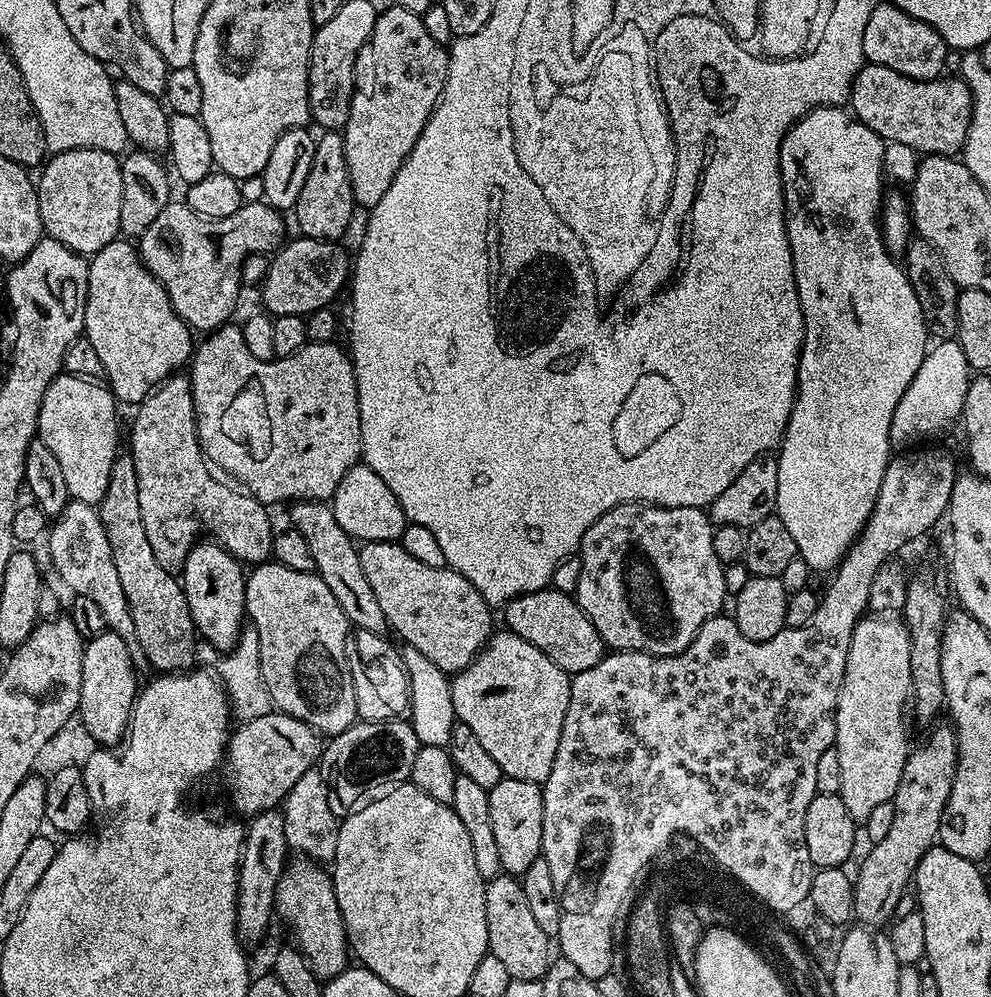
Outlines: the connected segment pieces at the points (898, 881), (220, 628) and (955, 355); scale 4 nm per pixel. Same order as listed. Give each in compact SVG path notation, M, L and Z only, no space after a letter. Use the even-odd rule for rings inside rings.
M937 723L929 732L932 733L908 753L902 782L898 782L898 790L892 799L894 818L886 838L869 847L860 864L860 877L855 877L854 916L861 925L884 926L893 919L898 898L909 891L918 862L937 843L952 779L956 777L958 746L956 729L951 723Z
M198 542L188 551L182 569L182 587L186 602L190 606L190 614L199 639L209 643L217 653L232 651L239 641L240 628L246 623L245 579L246 572L240 561L235 560L220 544Z
M955 338L950 340L940 340L936 345L929 347L928 354L925 356L922 366L918 366L918 374L914 374L914 382L910 382L910 386L906 386L906 394L902 394L902 402L898 402L898 410L894 410L894 418L890 422L890 438L892 439L892 447L896 450L908 450L913 446L923 445L931 436L940 436L952 423L959 421L964 414L964 403L966 402L966 390L970 383L970 369L966 362L966 354L962 354L962 346Z

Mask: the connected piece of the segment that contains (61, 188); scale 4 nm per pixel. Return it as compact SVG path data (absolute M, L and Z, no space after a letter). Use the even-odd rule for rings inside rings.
M66 150L57 152L39 169L36 184L44 231L62 246L91 258L111 240L121 235L122 170L121 157L106 150Z

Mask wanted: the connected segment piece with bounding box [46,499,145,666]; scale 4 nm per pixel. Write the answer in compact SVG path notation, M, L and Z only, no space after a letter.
M69 499L68 505L51 521L46 532L47 540L48 556L52 559L61 582L66 587L73 588L75 595L85 595L98 606L107 631L118 634L118 638L128 643L128 653L133 665L143 665L144 651L136 643L134 618L130 618L126 590L122 590L122 582L118 579L118 569L115 568L114 558L110 554L110 542L106 542L106 530L100 521L99 511L86 502Z

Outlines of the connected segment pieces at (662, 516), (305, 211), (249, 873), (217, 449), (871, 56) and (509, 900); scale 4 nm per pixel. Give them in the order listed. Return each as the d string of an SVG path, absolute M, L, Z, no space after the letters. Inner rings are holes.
M619 504L591 524L578 549L582 575L574 599L609 649L673 656L694 642L710 617L721 615L720 607L729 595L724 565L714 554L713 531L709 513L703 508L658 508L650 504Z
M336 130L321 131L316 136L314 162L310 162L310 174L306 174L306 183L302 185L302 194L298 194L298 202L294 209L296 224L300 227L300 230L298 230L299 235L308 236L312 240L343 241L344 231L352 224L352 208L354 209L354 201L348 167L346 166L344 137Z
M279 807L265 808L247 821L244 833L244 851L236 877L236 936L241 945L256 944L268 932L268 923L274 920L276 887L290 860L286 842L284 814Z
M236 322L223 324L201 340L204 341L195 345L190 360L190 379L196 437L205 457L221 473L229 472L233 481L241 480L236 482L243 485L259 504L331 501L342 476L362 456L356 369L351 355L347 351L338 353L336 368L275 368L277 365L273 361L254 358L254 354L246 350L242 327Z
M891 2L877 3L874 14L870 14L866 34L862 34L862 50L867 63L898 70L898 74L906 74L906 78L915 80L937 79L945 71L944 63L950 55L948 43L938 34L938 30L898 10L898 6Z
M501 874L498 878L487 881L484 886L486 898L486 930L488 931L488 950L503 965L513 980L543 981L548 973L548 966L554 959L554 948L550 937L542 934L530 905L526 903L526 893L522 890L519 879Z

